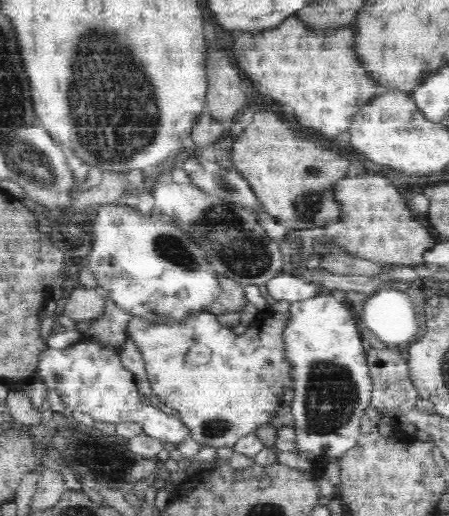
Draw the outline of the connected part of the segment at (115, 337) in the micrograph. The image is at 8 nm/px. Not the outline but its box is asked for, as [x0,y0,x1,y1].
[83,301,131,355]

